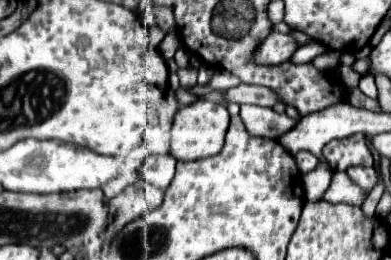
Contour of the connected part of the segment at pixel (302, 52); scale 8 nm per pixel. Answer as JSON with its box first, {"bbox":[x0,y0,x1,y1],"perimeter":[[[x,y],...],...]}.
{"bbox":[292,41,328,63],"perimeter":[[[312,41],[310,45],[300,47],[300,49],[294,53],[292,61],[294,61],[294,63],[310,63],[314,57],[318,57],[318,55],[322,55],[322,53],[326,53],[326,51],[328,51],[326,45],[320,45],[320,43]]]}

